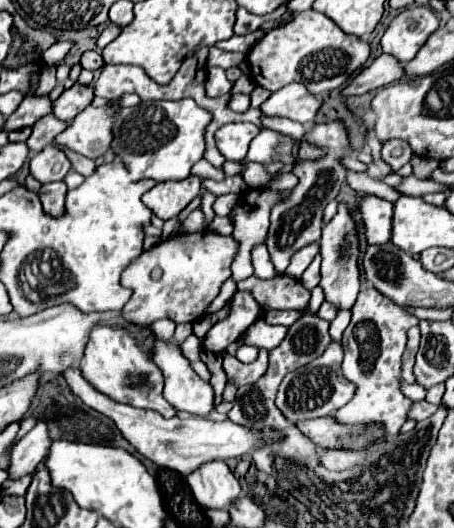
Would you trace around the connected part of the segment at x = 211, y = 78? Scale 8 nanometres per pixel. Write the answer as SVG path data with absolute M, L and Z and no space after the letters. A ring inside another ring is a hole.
M209 67L208 79L206 79L206 94L209 97L216 97L221 93L230 91L232 83L226 79L222 67Z

